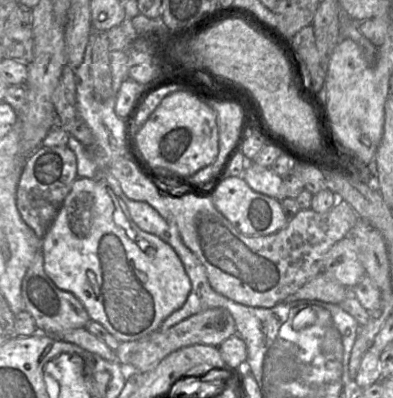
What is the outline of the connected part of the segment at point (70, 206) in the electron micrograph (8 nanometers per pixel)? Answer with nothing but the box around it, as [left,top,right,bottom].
[41,177,191,342]

